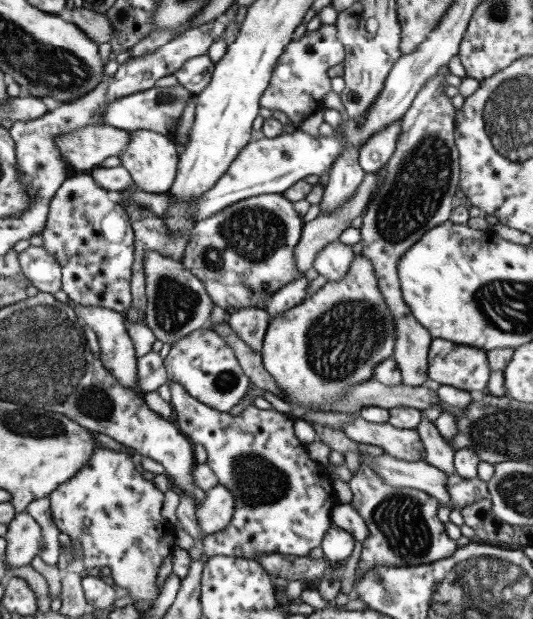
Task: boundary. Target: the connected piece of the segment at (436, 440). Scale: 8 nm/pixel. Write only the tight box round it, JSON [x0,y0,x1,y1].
[418,414,456,476]

